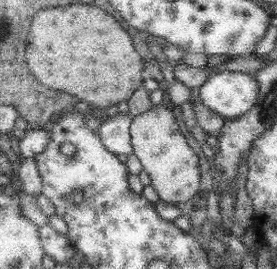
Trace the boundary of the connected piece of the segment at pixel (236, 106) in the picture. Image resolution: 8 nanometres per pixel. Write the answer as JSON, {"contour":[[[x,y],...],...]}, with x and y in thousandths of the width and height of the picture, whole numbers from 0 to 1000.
{"contour":[[[881,268],[765,275],[726,323],[718,375],[830,446],[903,420],[942,372],[942,305]]]}

